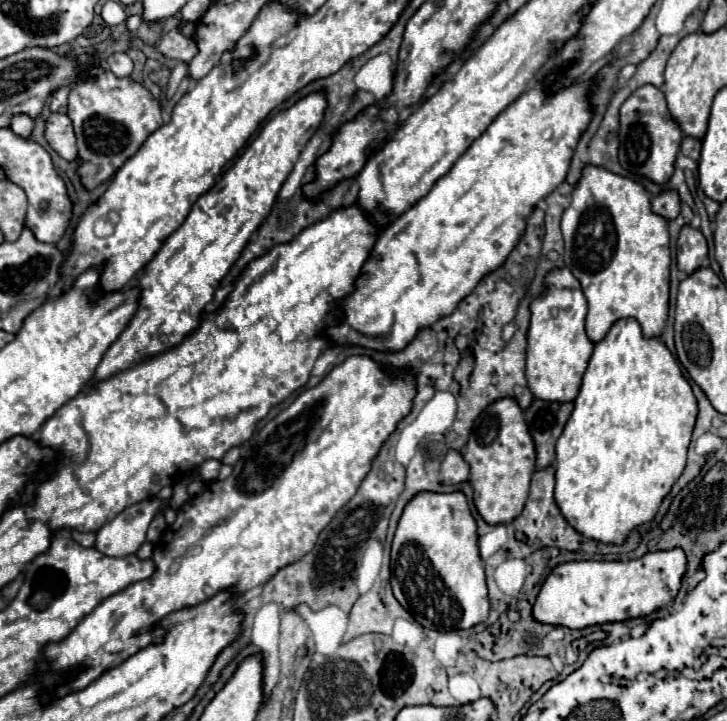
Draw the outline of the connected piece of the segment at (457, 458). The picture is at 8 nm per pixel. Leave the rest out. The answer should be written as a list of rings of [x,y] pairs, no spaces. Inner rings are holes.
[[[450,450],[442,462],[442,480],[444,484],[458,484],[468,480],[470,474],[470,466],[466,464],[466,460],[462,458],[460,452]]]

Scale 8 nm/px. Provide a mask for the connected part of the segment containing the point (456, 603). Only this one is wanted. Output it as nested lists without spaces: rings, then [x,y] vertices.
[[[428,492],[416,494],[400,516],[394,542],[392,542],[392,590],[396,600],[430,630],[446,632],[458,628],[472,628],[488,618],[488,590],[484,578],[484,562],[478,552],[476,520],[468,508],[464,492],[450,494]]]

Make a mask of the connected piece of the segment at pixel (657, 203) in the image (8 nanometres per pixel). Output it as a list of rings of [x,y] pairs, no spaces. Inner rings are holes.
[[[664,190],[658,196],[652,198],[652,208],[656,214],[664,216],[666,220],[672,220],[680,212],[680,198],[676,190]]]

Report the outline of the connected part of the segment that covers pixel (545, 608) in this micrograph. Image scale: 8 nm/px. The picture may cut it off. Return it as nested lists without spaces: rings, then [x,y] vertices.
[[[680,548],[648,552],[642,558],[628,562],[564,562],[554,566],[554,570],[546,576],[532,606],[532,616],[536,622],[574,630],[592,624],[648,616],[652,610],[662,608],[676,598],[684,572],[686,556]]]

